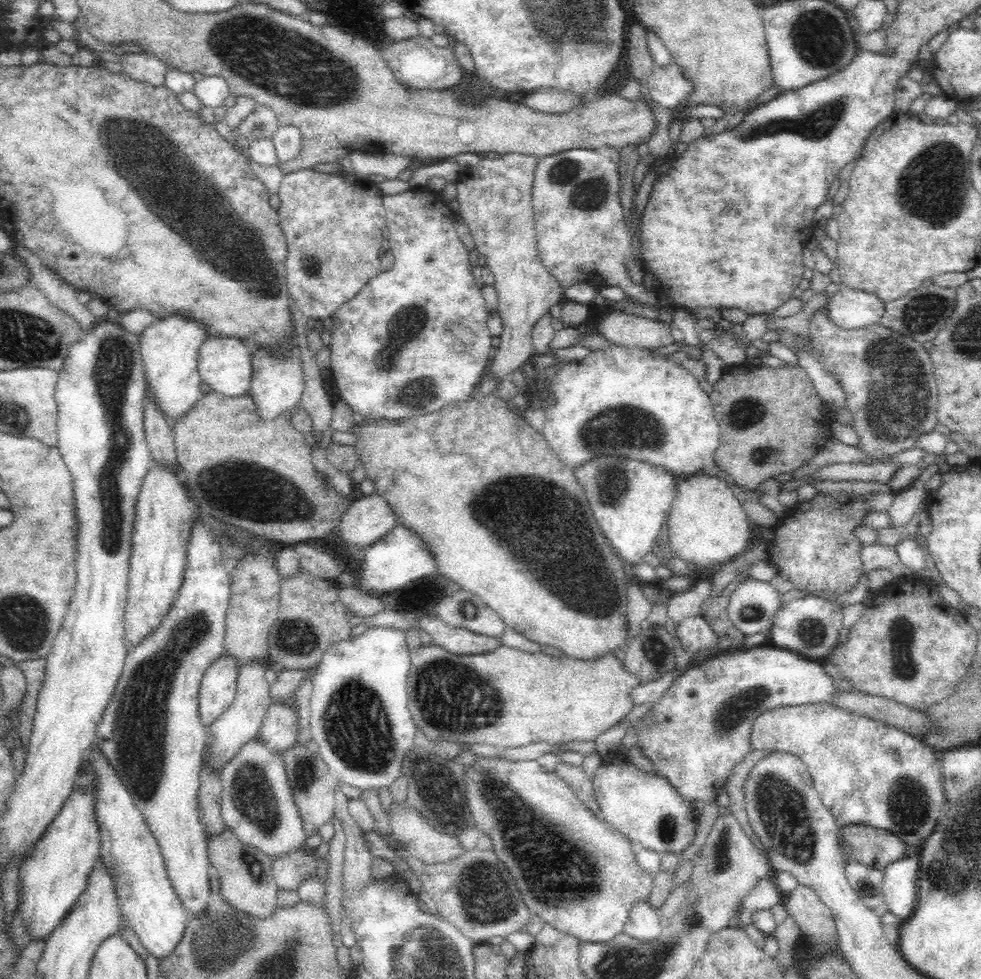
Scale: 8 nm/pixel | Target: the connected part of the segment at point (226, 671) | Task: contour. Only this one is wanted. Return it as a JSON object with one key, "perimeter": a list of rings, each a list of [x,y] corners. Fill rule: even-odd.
{"perimeter":[[[227,656],[208,665],[197,688],[197,715],[205,728],[216,722],[232,704],[238,670]]]}

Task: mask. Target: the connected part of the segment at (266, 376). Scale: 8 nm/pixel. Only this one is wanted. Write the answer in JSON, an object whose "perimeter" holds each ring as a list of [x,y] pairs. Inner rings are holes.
{"perimeter":[[[254,353],[251,355],[250,368],[251,377],[246,395],[253,400],[255,415],[261,422],[274,422],[288,410],[300,407],[304,380],[298,356],[294,356],[292,362],[281,362],[266,353]]]}

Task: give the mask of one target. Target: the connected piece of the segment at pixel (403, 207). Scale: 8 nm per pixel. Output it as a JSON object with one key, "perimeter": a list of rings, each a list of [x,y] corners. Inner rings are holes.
{"perimeter":[[[409,188],[405,192],[386,195],[383,198],[386,209],[386,224],[388,230],[385,232],[390,244],[390,254],[394,256],[393,265],[388,271],[374,275],[354,298],[341,304],[332,315],[333,322],[331,330],[331,357],[330,369],[340,388],[340,399],[344,400],[354,411],[360,415],[380,415],[384,417],[405,417],[416,413],[425,413],[439,409],[448,401],[466,399],[472,392],[472,386],[480,380],[481,376],[489,367],[490,350],[492,350],[492,333],[488,326],[490,311],[486,307],[486,301],[482,296],[482,290],[475,283],[476,267],[468,261],[469,250],[460,241],[459,232],[456,231],[458,219],[447,205],[447,200],[438,191],[426,188]]]}

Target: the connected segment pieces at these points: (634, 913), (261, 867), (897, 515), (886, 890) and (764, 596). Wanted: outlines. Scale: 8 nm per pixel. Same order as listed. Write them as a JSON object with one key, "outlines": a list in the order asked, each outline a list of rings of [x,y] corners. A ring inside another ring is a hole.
{"outlines":[[[[636,897],[629,906],[623,932],[638,939],[650,940],[658,936],[662,925],[660,912],[652,906],[649,897]]],[[[227,829],[222,836],[208,839],[208,854],[220,875],[223,902],[254,920],[268,920],[276,912],[280,888],[272,872],[273,860],[247,844],[239,844],[236,836]]],[[[936,455],[931,466],[925,466],[924,471],[908,488],[895,492],[894,505],[888,512],[894,527],[908,524],[921,509],[925,509],[930,498],[930,490],[926,490],[926,481],[939,470],[940,458]]],[[[902,858],[887,866],[884,871],[883,898],[886,910],[902,920],[903,924],[914,916],[918,898],[916,860]]],[[[748,577],[734,589],[727,606],[730,622],[743,636],[754,636],[771,628],[781,596],[768,581]]]]}

